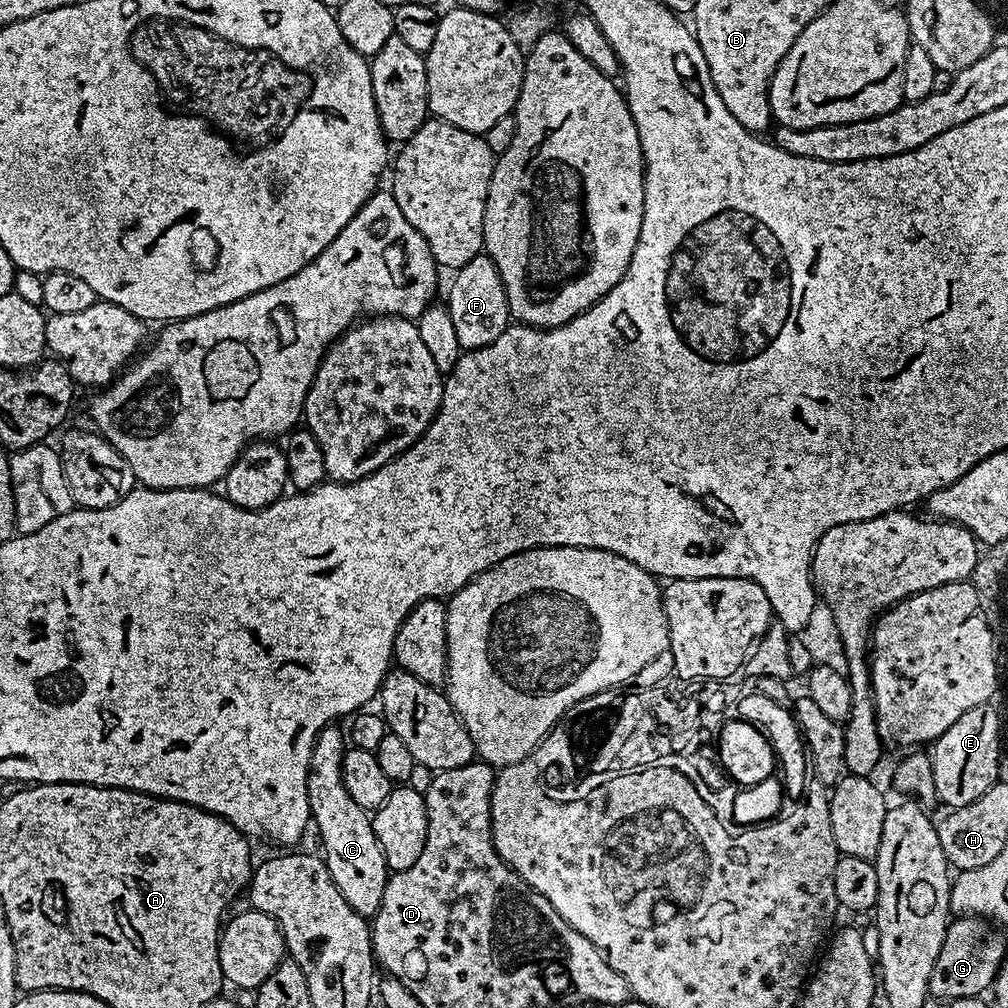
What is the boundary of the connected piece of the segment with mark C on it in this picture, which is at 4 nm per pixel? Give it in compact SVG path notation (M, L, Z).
M336 726L324 728L314 742L314 750L310 754L310 770L306 778L306 808L310 813L314 832L320 835L320 844L324 847L322 859L330 870L330 878L334 886L350 902L350 906L365 918L375 916L380 909L382 894L386 890L386 882L390 869L382 846L374 834L372 816L350 794L346 792L346 782L342 782L342 758L346 751L346 736Z

